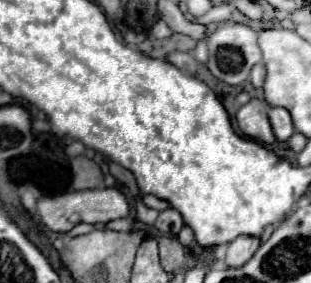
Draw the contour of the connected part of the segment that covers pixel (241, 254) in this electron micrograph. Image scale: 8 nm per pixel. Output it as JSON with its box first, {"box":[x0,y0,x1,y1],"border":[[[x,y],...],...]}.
{"box":[225,235,261,267],"border":[[[241,235],[237,239],[233,239],[227,247],[227,255],[225,255],[225,265],[229,267],[241,267],[243,263],[247,263],[253,253],[257,251],[257,247],[261,245],[259,237],[247,237]]]}

